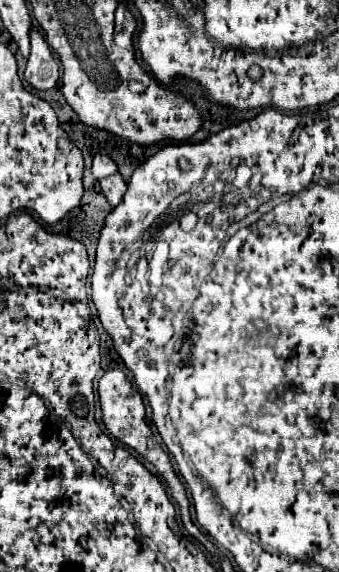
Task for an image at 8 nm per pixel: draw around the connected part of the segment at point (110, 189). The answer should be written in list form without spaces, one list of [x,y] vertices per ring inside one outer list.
[[[119,173],[101,179],[99,185],[101,185],[103,195],[107,197],[107,201],[109,201],[111,207],[115,207],[115,205],[121,201],[121,197],[123,197],[123,193],[125,193],[125,187],[127,187],[125,181],[123,181],[123,177],[121,177]]]

